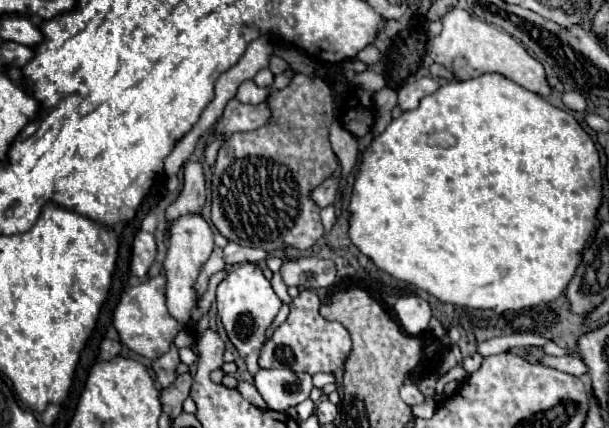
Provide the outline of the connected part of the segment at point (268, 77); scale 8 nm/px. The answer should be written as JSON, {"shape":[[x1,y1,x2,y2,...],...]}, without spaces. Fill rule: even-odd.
{"shape":[[269,68,259,70,259,72,257,72,257,76,253,78,253,82,255,82,259,88,267,88,267,86,271,86,271,84,273,84,273,80,275,80,275,76,271,74,271,70,269,70]]}

